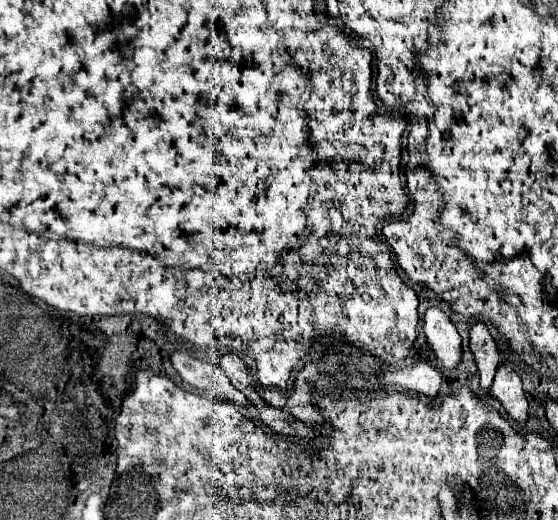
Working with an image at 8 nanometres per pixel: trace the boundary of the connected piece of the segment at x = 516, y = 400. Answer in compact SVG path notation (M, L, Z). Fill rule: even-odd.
M508 364L498 366L494 384L490 388L490 394L500 400L500 404L506 408L506 412L514 420L526 422L526 418L528 418L528 402L524 398L522 380L516 374L516 370L512 370Z

